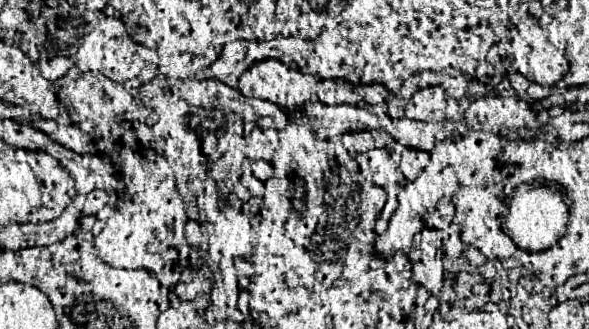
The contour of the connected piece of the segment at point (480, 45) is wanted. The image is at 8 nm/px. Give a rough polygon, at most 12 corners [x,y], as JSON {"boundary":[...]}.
{"boundary":[[486,23],[456,33],[462,51],[482,61],[496,41]]}

